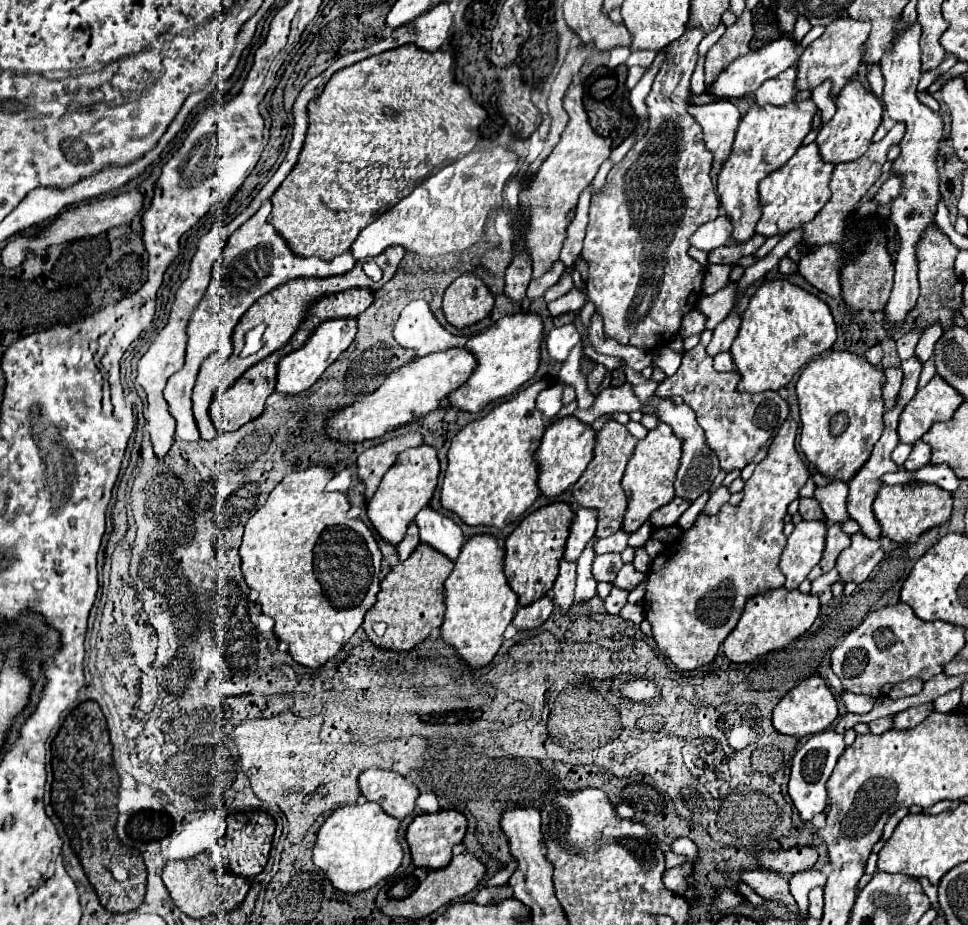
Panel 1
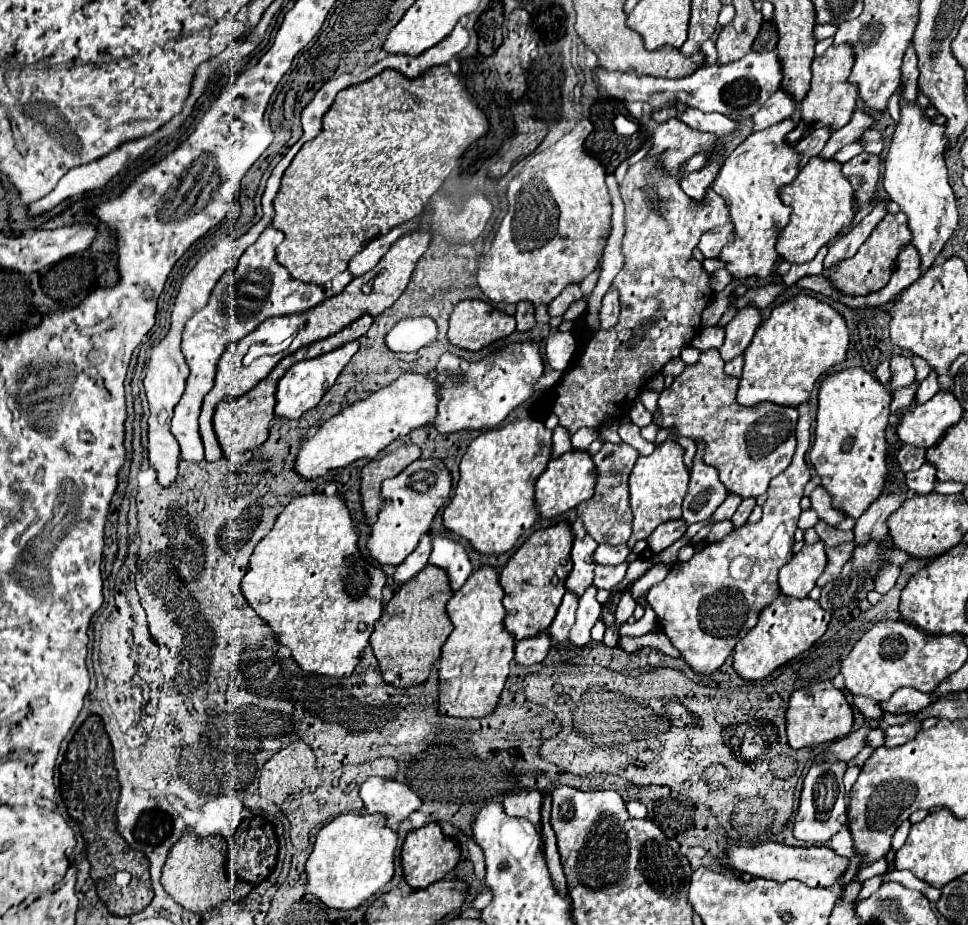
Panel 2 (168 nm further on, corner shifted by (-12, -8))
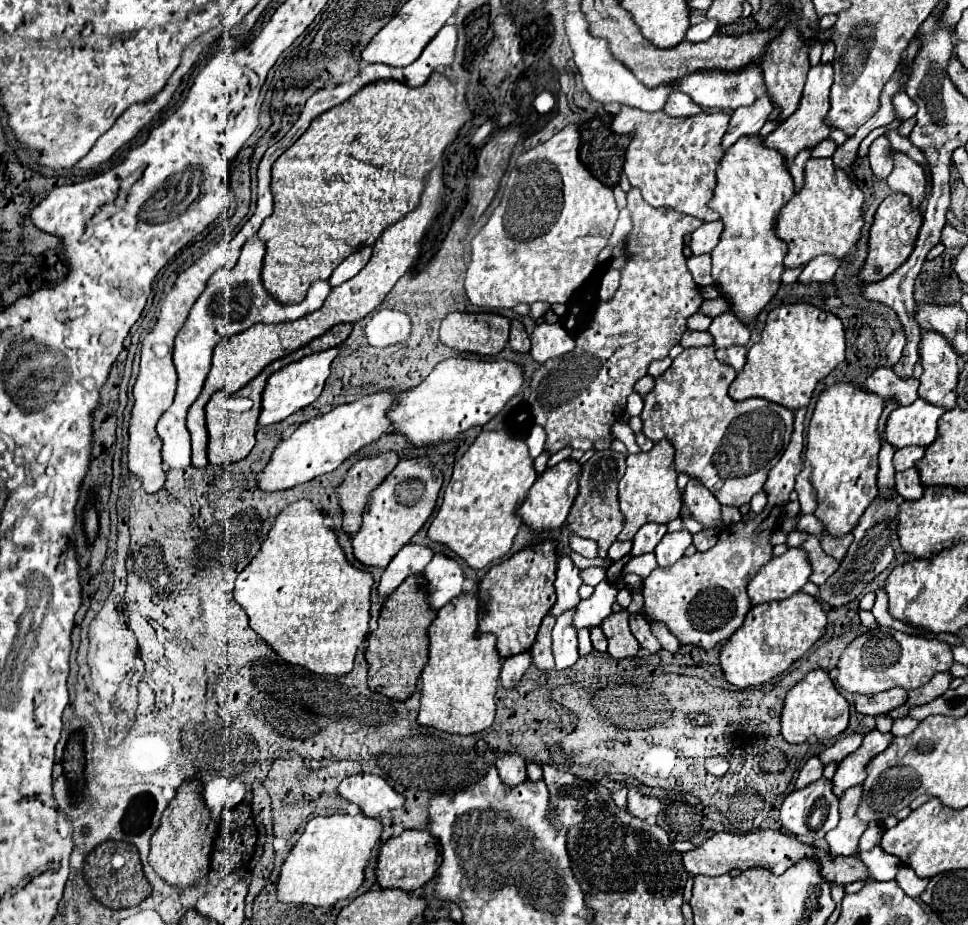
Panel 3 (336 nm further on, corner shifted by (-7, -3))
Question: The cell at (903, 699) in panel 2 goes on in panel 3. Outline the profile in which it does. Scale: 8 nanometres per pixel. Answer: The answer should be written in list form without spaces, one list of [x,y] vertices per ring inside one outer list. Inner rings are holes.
[[[892,688],[892,690],[880,692],[880,694],[872,694],[872,696],[858,694],[854,702],[856,702],[854,706],[860,714],[878,716],[878,714],[886,714],[886,712],[902,706],[906,702],[906,690],[904,688]]]

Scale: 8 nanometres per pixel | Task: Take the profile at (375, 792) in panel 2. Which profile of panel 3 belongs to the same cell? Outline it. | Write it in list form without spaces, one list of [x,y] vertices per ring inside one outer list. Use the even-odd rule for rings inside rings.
[[[364,772],[344,778],[338,786],[338,794],[348,802],[358,804],[360,810],[372,818],[404,804],[404,796],[394,792],[384,778]]]

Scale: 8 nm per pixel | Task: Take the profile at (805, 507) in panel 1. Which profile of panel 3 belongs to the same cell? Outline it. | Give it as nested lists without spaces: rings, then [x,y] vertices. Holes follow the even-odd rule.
[[[824,534],[824,536],[820,538],[820,542],[822,542],[824,552],[826,552],[828,556],[832,556],[834,560],[840,562],[840,560],[846,556],[848,546],[852,544],[852,534],[846,534],[846,536],[842,536],[842,538],[832,538],[832,536]]]

